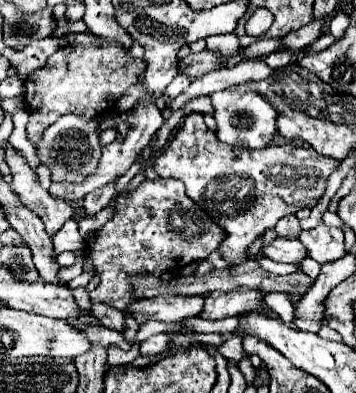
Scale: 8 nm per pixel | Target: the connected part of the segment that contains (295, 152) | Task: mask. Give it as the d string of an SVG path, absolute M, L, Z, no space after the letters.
M192 113L168 149L152 159L152 167L164 179L180 179L186 187L186 195L224 227L226 239L220 247L220 255L232 265L238 265L248 259L248 245L264 233L264 229L304 207L312 209L326 191L326 179L340 165L314 149L302 149L290 143L260 151L230 149L216 141L200 113Z

